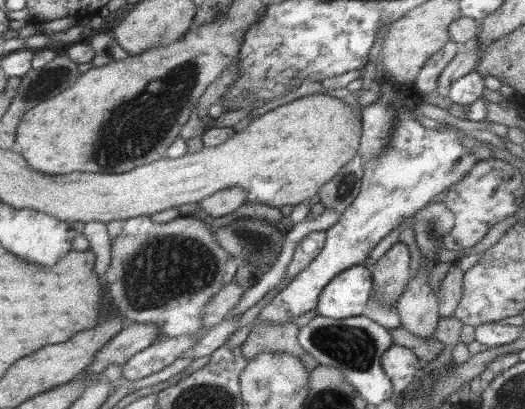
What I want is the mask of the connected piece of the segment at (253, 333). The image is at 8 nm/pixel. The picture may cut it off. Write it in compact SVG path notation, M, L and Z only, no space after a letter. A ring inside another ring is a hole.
M262 321L252 325L241 344L244 358L251 359L261 352L285 352L297 356L310 372L317 364L316 359L304 350L297 341L299 327L291 322L276 324Z

